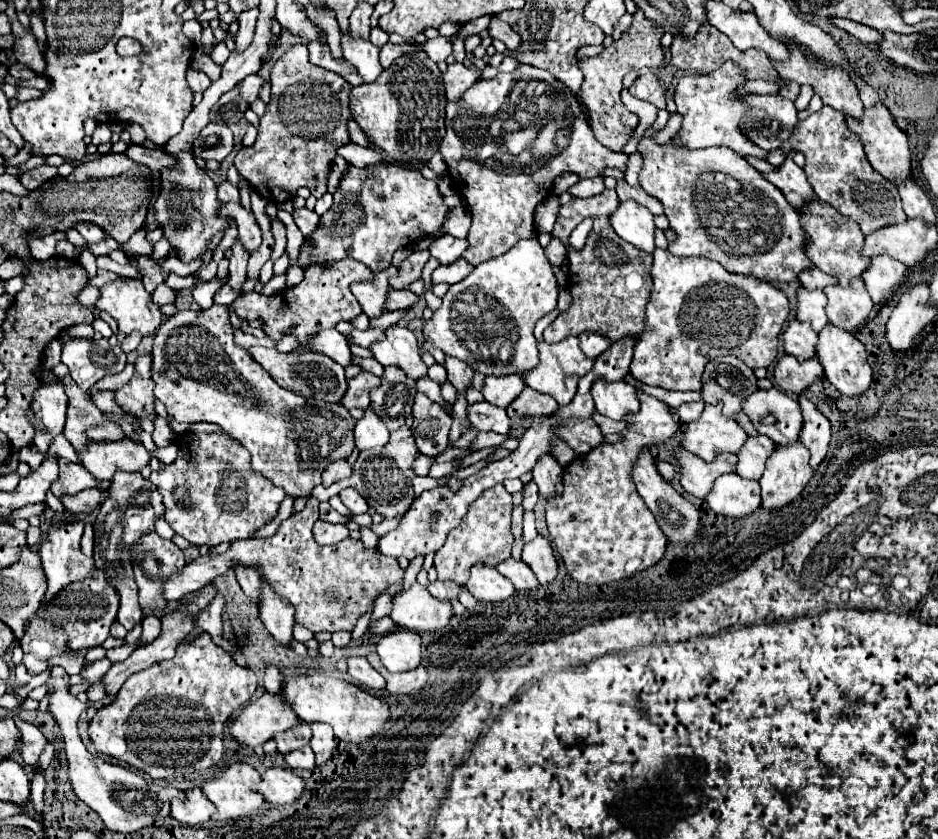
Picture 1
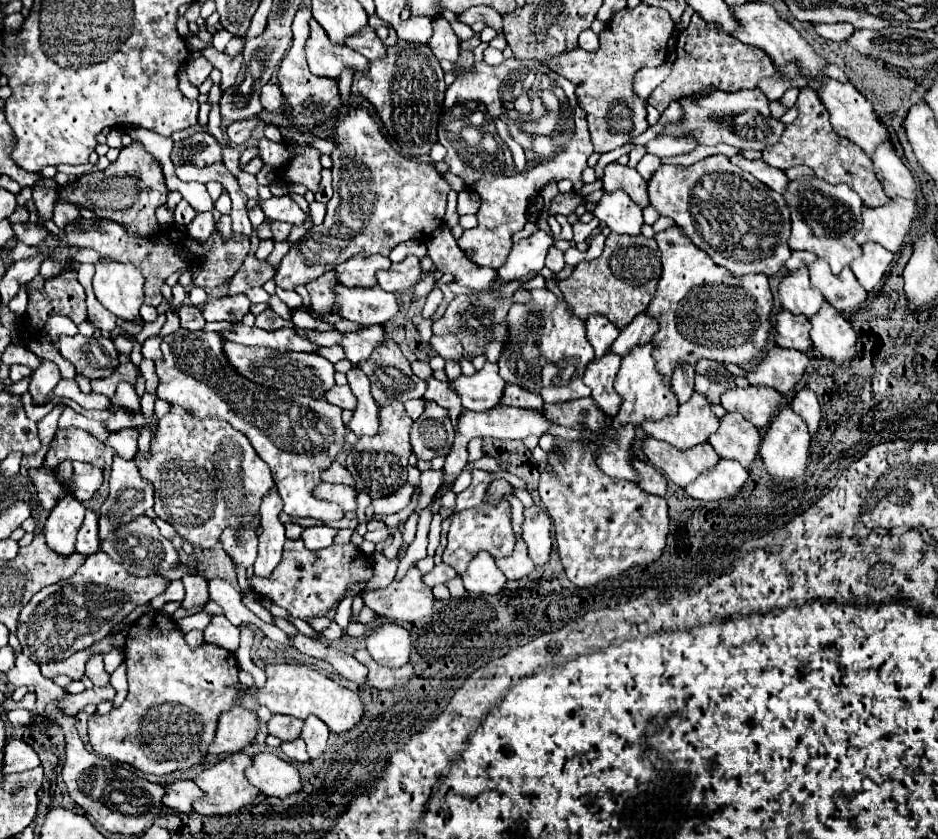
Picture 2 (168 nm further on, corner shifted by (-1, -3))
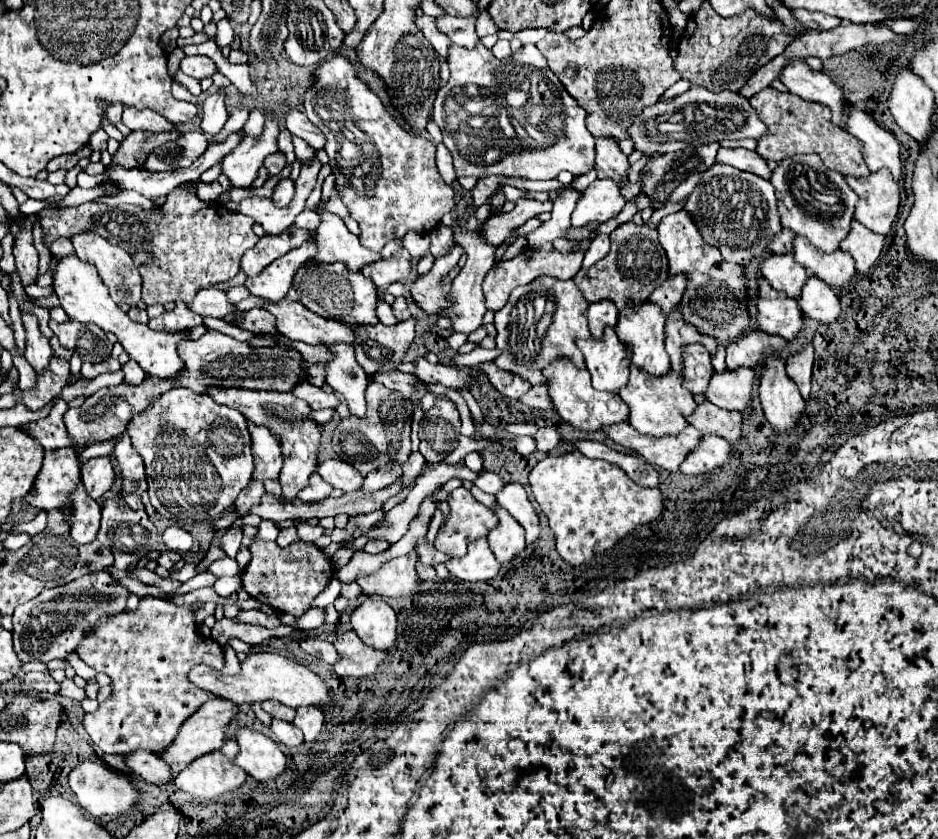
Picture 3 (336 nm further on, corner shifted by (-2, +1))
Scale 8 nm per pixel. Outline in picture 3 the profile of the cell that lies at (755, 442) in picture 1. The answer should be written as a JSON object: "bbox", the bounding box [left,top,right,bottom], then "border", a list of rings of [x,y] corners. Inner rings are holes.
{"bbox":[686,402,742,444],"border":[[[702,402],[696,406],[692,414],[686,416],[688,424],[698,428],[700,432],[714,432],[726,438],[730,444],[738,442],[742,436],[742,418],[736,410],[722,410],[710,402]]]}

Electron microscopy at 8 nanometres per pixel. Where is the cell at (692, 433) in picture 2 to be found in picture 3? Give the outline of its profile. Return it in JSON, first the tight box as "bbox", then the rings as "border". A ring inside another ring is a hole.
{"bbox":[618,364,696,436],"border":[[[630,364],[630,380],[618,394],[628,404],[628,410],[630,410],[628,424],[638,432],[650,434],[650,436],[676,434],[678,430],[684,430],[688,426],[684,416],[694,412],[694,406],[696,406],[692,394],[682,386],[680,378],[674,372],[664,376],[652,376],[632,364]]]}

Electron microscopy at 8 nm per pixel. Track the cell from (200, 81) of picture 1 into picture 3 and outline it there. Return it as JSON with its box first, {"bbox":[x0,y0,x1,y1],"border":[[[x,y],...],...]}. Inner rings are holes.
{"bbox":[180,56,216,80],"border":[[[184,56],[180,62],[180,70],[196,80],[202,80],[216,72],[216,64],[208,56]]]}

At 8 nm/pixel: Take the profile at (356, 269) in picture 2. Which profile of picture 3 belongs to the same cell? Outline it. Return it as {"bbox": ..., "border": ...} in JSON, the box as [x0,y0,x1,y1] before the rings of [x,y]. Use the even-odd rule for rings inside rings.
{"bbox":[312,200,380,272],"border":[[[320,200],[314,206],[314,212],[320,216],[320,224],[312,230],[318,248],[316,252],[318,262],[346,262],[350,270],[358,272],[362,266],[376,262],[380,258],[380,254],[364,248],[358,236],[350,234],[342,218],[326,212],[322,206],[324,200]]]}

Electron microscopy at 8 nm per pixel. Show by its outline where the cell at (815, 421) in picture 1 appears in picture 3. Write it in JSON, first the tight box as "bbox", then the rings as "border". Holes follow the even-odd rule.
{"bbox":[786,344,814,400],"border":[[[806,344],[800,352],[788,356],[788,360],[786,360],[786,372],[798,384],[804,400],[808,400],[808,396],[810,396],[812,364],[814,364],[814,346],[812,344]]]}

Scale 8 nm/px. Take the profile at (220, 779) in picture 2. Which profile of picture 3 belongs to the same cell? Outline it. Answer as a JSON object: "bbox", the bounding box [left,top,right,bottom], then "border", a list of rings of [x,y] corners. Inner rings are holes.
{"bbox":[174,738,246,800],"border":[[[226,738],[222,748],[196,758],[182,772],[178,772],[174,782],[180,790],[202,800],[214,800],[226,792],[232,792],[246,780],[246,772],[234,764],[236,754],[236,740]]]}

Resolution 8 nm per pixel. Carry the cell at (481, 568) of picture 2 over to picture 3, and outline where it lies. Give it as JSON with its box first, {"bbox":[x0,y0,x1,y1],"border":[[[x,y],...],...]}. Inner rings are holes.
{"bbox":[446,538,500,582],"border":[[[476,538],[470,542],[466,556],[450,558],[446,568],[452,576],[464,582],[480,582],[494,578],[500,572],[500,562],[494,558],[494,554],[490,554],[486,538]]]}

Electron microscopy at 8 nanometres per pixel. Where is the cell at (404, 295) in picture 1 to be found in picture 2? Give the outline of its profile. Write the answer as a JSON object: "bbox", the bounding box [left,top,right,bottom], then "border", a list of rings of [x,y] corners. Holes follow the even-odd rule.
{"bbox":[337,286,401,326],"border":[[[337,286],[337,294],[341,294],[339,314],[361,326],[385,324],[401,308],[397,296],[379,286],[375,286],[375,290],[349,290],[347,286]]]}

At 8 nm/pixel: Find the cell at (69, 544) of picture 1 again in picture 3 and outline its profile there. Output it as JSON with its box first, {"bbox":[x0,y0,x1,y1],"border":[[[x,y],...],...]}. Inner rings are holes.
{"bbox":[26,448,80,510],"border":[[[56,448],[44,452],[42,470],[34,480],[34,496],[26,494],[26,502],[36,510],[66,510],[66,498],[80,482],[78,456],[70,448]]]}

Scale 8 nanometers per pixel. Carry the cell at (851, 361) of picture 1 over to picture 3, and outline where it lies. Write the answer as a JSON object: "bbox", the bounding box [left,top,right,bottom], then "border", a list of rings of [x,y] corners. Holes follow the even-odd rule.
{"bbox":[798,274,840,324],"border":[[[814,274],[802,286],[802,294],[800,294],[798,304],[800,304],[804,314],[808,314],[810,318],[814,318],[822,324],[832,324],[840,316],[838,296],[824,280],[820,280]]]}

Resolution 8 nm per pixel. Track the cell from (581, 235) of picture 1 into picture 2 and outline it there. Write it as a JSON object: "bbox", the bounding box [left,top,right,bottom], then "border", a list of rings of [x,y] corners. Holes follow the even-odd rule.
{"bbox":[593,190,643,236],"border":[[[617,190],[613,194],[605,194],[593,210],[605,226],[615,234],[639,236],[643,226],[643,210],[629,198],[629,194]]]}

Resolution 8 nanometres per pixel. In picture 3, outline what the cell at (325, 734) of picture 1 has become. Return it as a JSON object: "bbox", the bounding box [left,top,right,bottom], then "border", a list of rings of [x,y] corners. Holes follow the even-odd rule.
{"bbox":[294,706,324,742],"border":[[[300,706],[294,724],[304,732],[304,742],[314,742],[324,726],[324,716],[318,706]]]}

